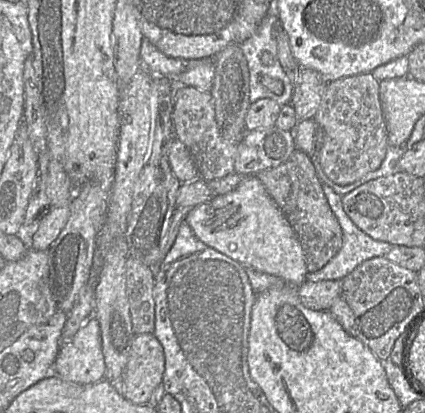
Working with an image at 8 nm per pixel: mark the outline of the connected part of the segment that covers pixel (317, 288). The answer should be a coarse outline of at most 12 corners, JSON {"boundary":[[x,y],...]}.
{"boundary":[[305,281],[298,287],[304,307],[329,311],[341,298],[341,281]]}

